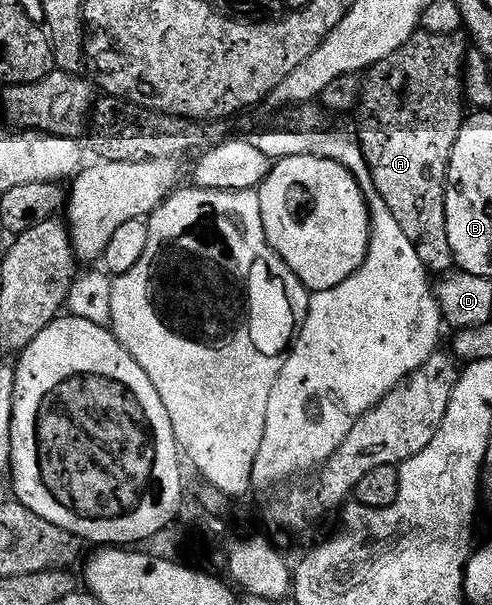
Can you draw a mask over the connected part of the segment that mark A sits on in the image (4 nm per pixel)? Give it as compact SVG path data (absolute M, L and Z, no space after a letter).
M418 30L403 46L394 50L394 54L367 69L358 105L358 143L374 178L374 186L378 194L382 194L386 206L390 206L390 214L398 218L398 226L402 226L406 238L410 238L410 246L418 250L418 258L422 258L425 268L432 274L447 274L454 268L450 234L446 230L444 189L448 186L448 167L454 154L454 142L458 142L458 134L466 119L464 75L470 48L466 40L464 45L463 39L465 37L460 34L447 36Z

